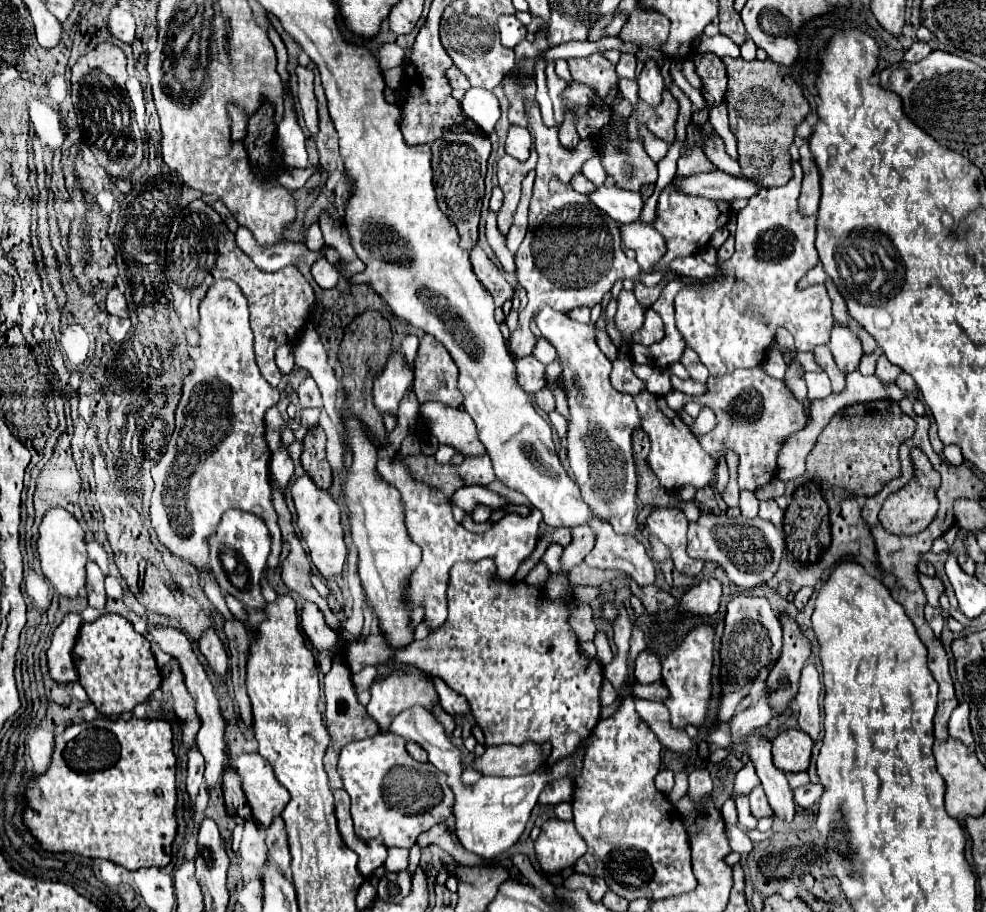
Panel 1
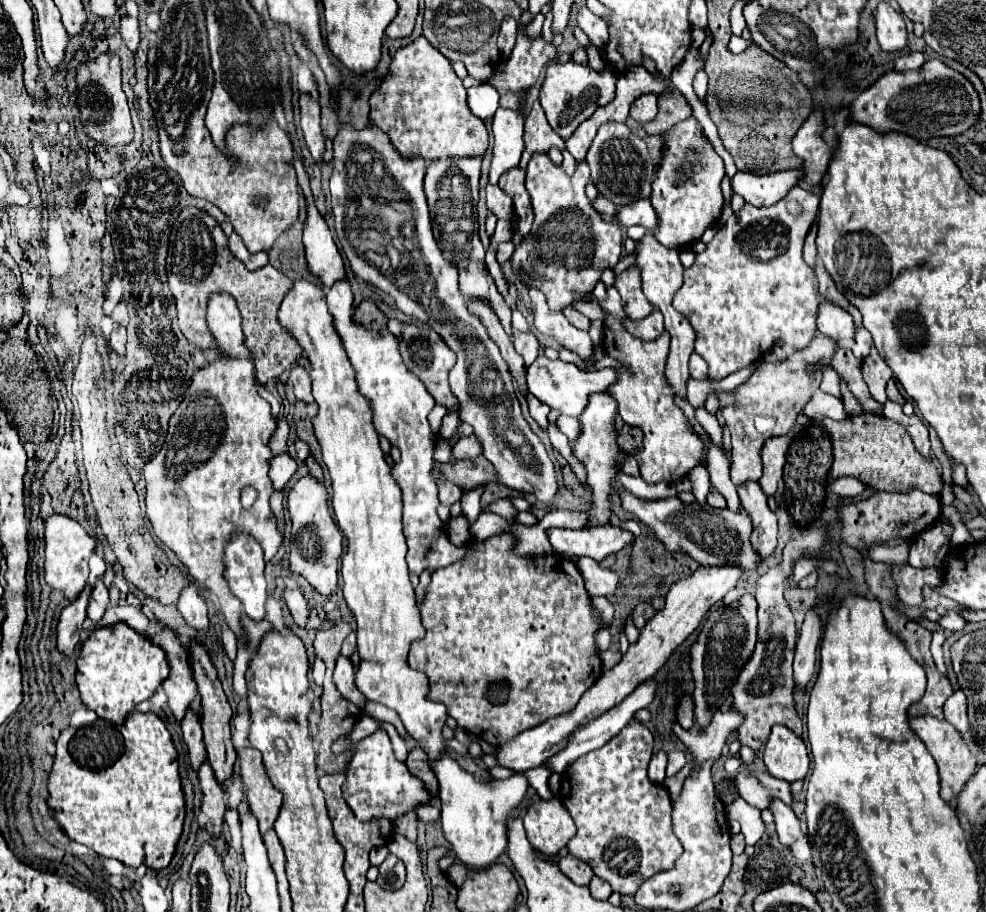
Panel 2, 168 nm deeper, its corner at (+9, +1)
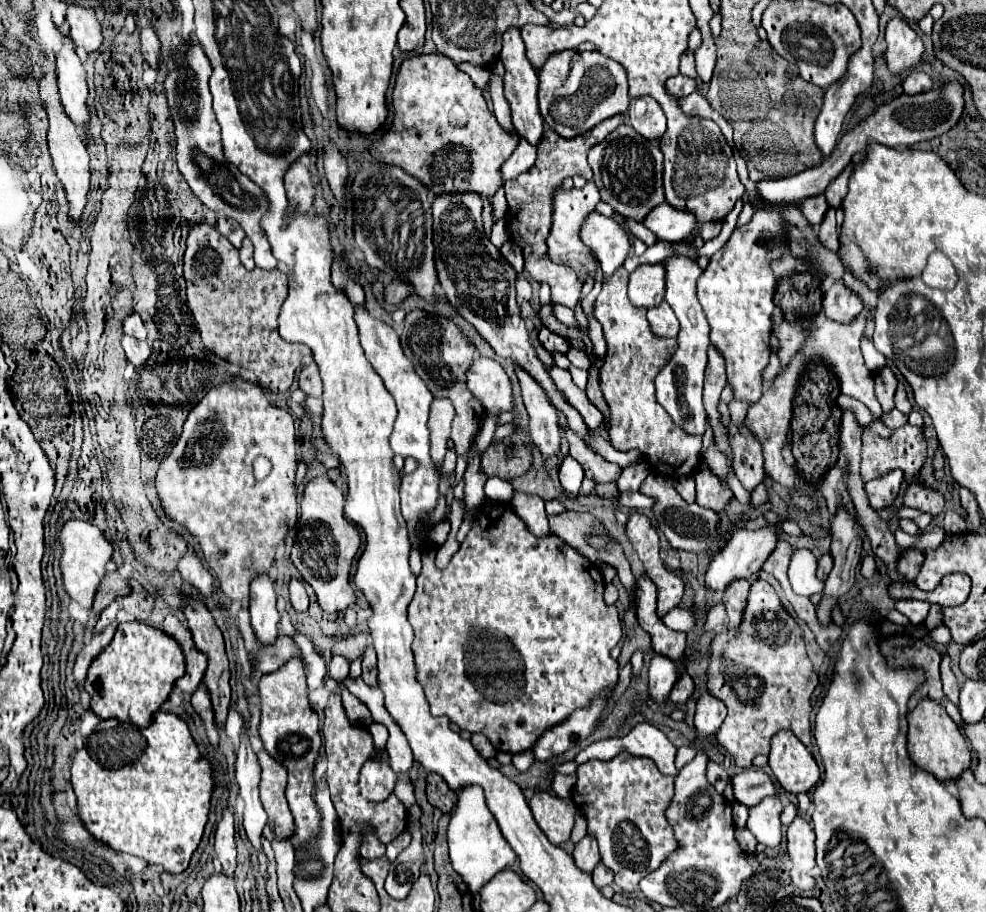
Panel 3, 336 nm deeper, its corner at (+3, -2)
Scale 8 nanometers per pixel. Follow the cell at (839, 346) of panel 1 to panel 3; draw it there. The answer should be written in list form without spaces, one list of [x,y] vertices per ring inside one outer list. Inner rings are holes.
[[[833,283],[825,293],[821,301],[823,313],[827,319],[837,323],[851,323],[861,313],[863,305],[857,295],[853,295],[843,283]]]

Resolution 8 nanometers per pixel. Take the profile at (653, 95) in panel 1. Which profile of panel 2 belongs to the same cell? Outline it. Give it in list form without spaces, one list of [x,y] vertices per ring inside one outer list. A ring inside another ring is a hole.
[[[641,94],[633,104],[631,104],[631,112],[629,116],[639,122],[639,124],[647,124],[651,120],[655,120],[657,116],[657,96],[655,94]]]

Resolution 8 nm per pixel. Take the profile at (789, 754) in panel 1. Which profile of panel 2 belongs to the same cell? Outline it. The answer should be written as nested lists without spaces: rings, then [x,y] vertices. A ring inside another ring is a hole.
[[[773,726],[765,744],[765,766],[775,778],[787,782],[805,780],[809,772],[809,756],[803,740],[787,726]]]

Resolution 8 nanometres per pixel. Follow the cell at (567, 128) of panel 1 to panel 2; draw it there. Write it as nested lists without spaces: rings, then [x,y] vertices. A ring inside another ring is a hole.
[[[573,60],[565,62],[565,64],[559,64],[559,62],[549,64],[545,80],[541,84],[539,102],[545,110],[545,116],[551,124],[551,128],[563,140],[567,140],[577,130],[577,126],[583,124],[597,110],[597,106],[605,106],[615,98],[615,82],[617,82],[617,78],[613,76],[613,72],[609,72],[609,70],[597,72],[589,64],[583,66]]]

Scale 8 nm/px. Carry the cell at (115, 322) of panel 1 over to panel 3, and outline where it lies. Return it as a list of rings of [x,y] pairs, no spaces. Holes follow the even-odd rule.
[[[123,335],[121,345],[123,345],[123,349],[125,349],[127,359],[129,359],[133,365],[137,365],[137,367],[143,365],[143,363],[149,359],[149,355],[151,355],[151,349],[149,349],[147,341],[137,341],[137,339],[129,337],[129,335]]]

